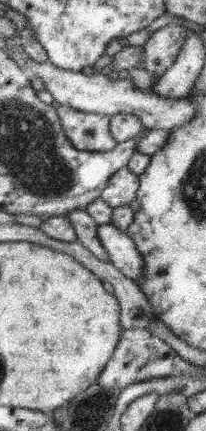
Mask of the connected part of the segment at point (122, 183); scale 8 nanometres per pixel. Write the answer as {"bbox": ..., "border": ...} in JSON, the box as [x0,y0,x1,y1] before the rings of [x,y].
{"bbox":[102,167,141,208],"border":[[[128,167],[118,169],[110,179],[107,189],[103,190],[102,198],[112,208],[128,206],[141,187],[139,181],[139,175],[135,175]]]}

